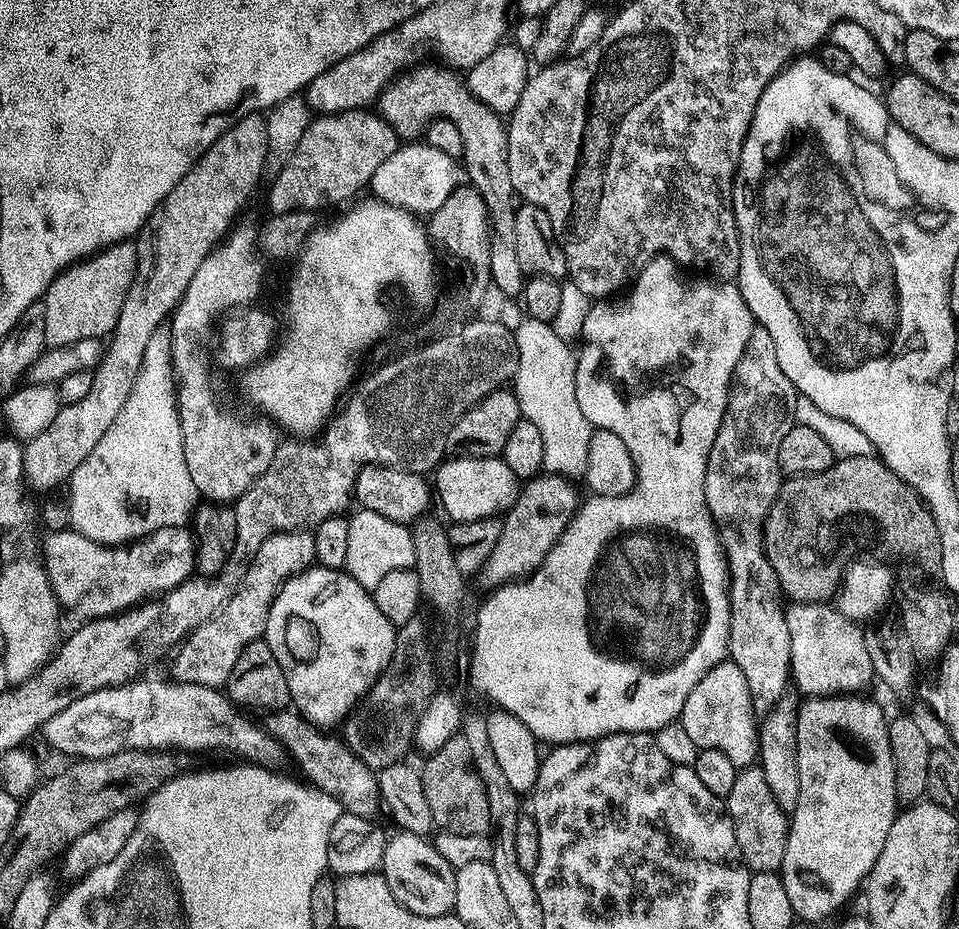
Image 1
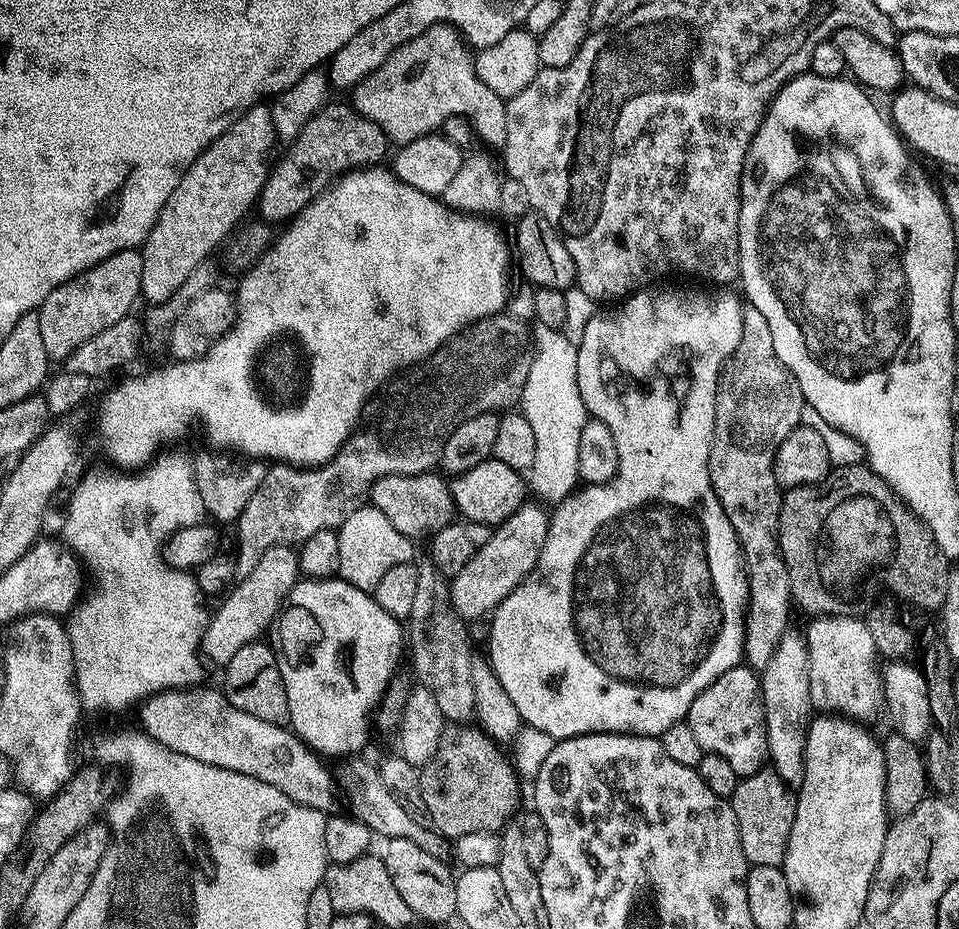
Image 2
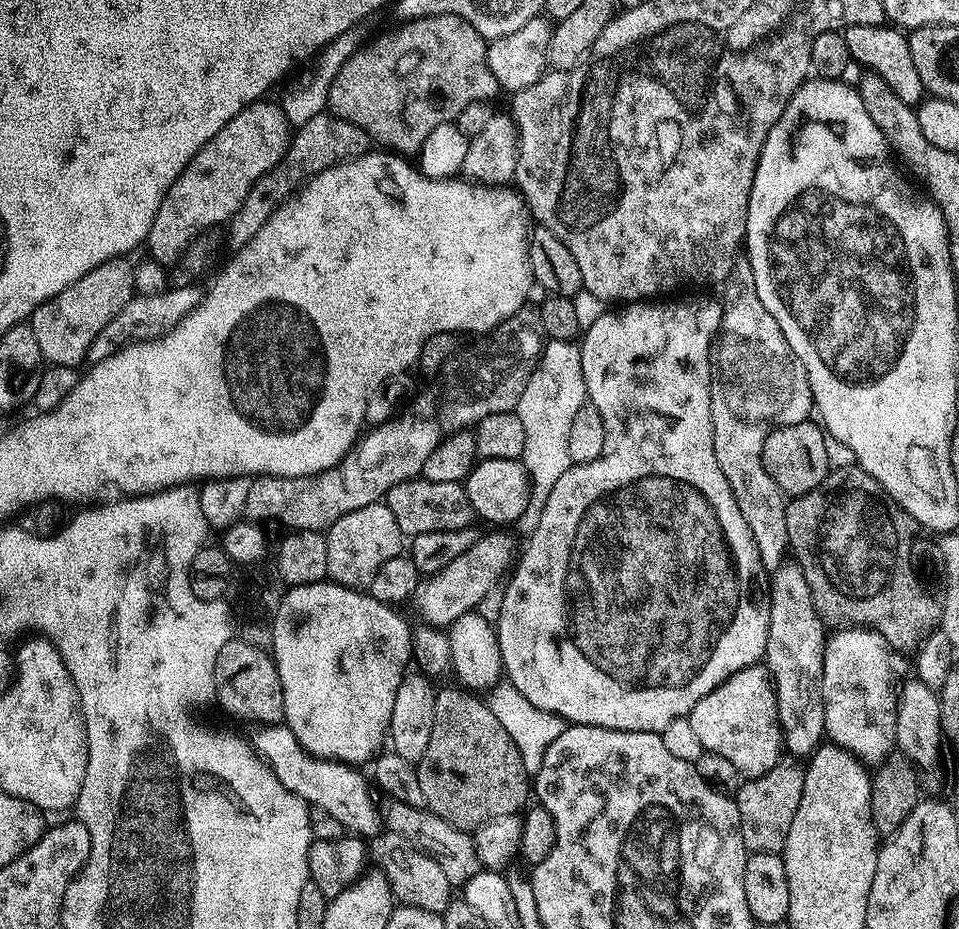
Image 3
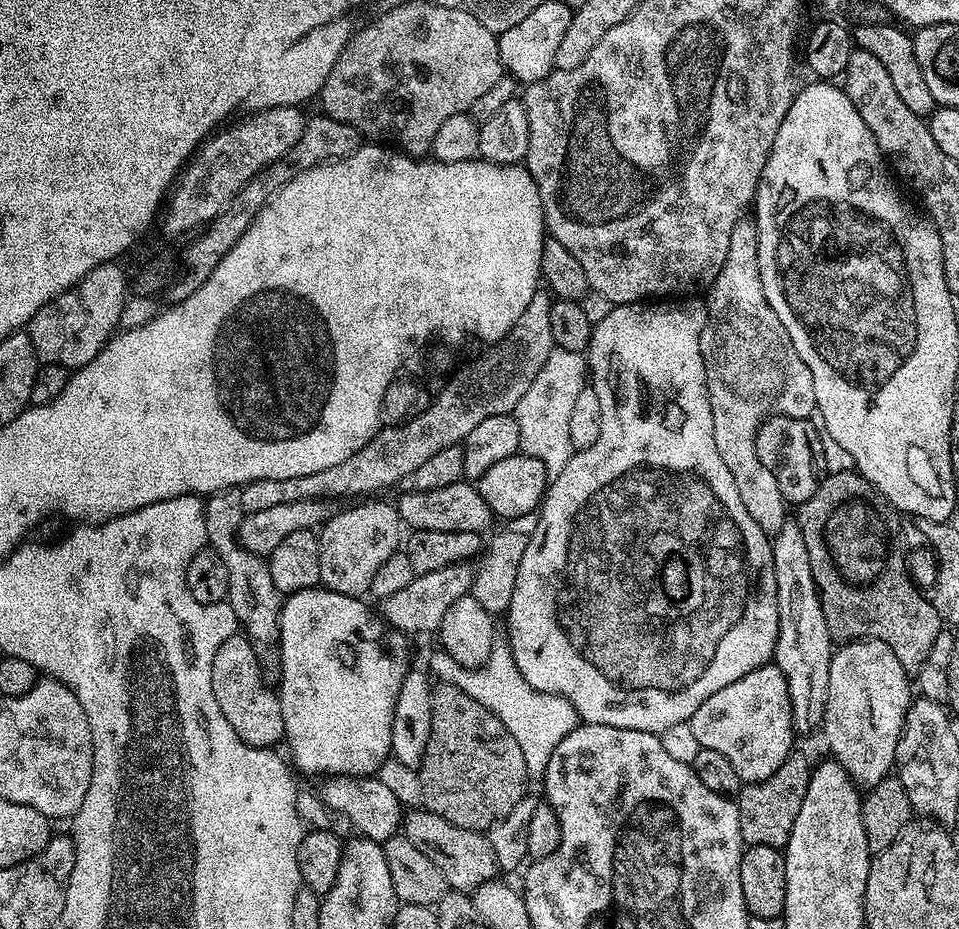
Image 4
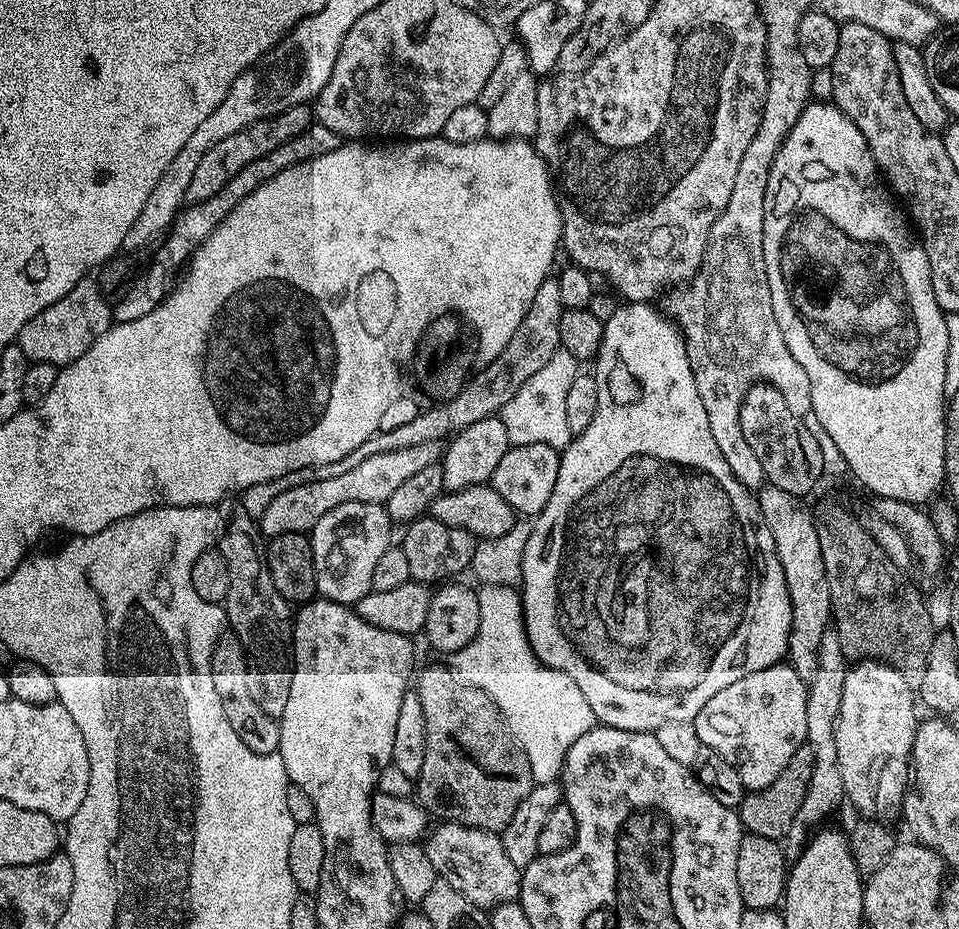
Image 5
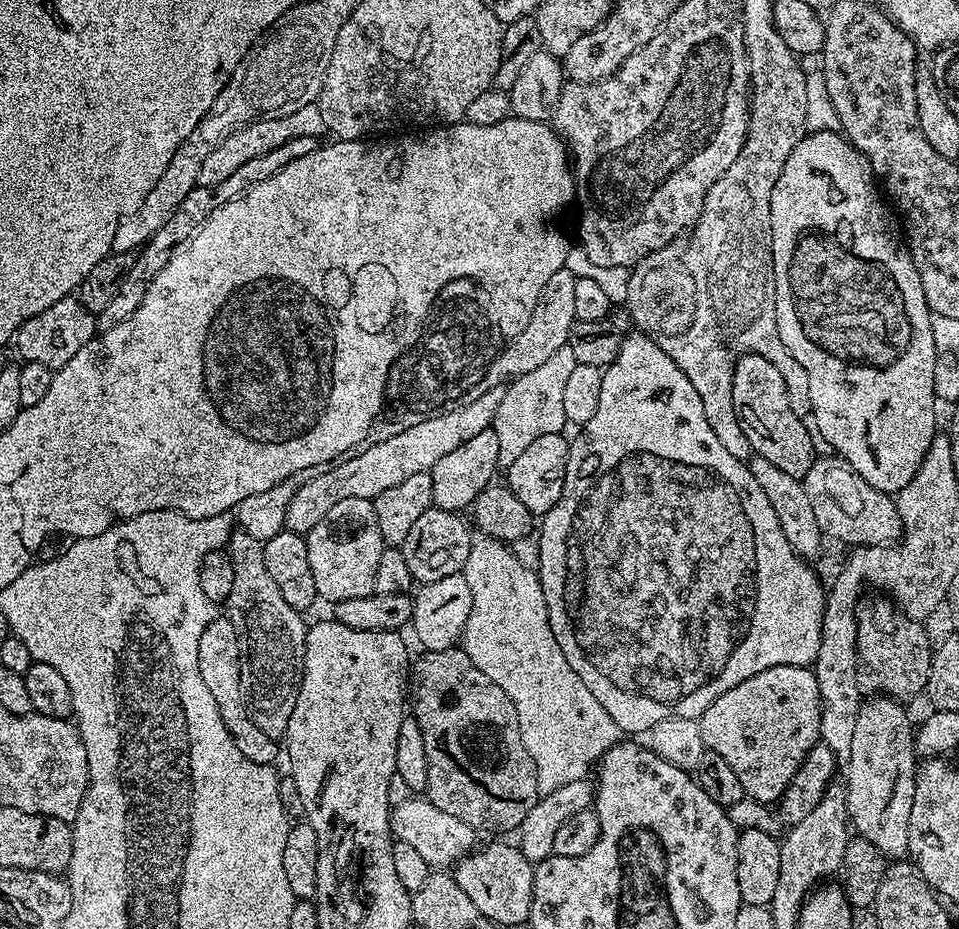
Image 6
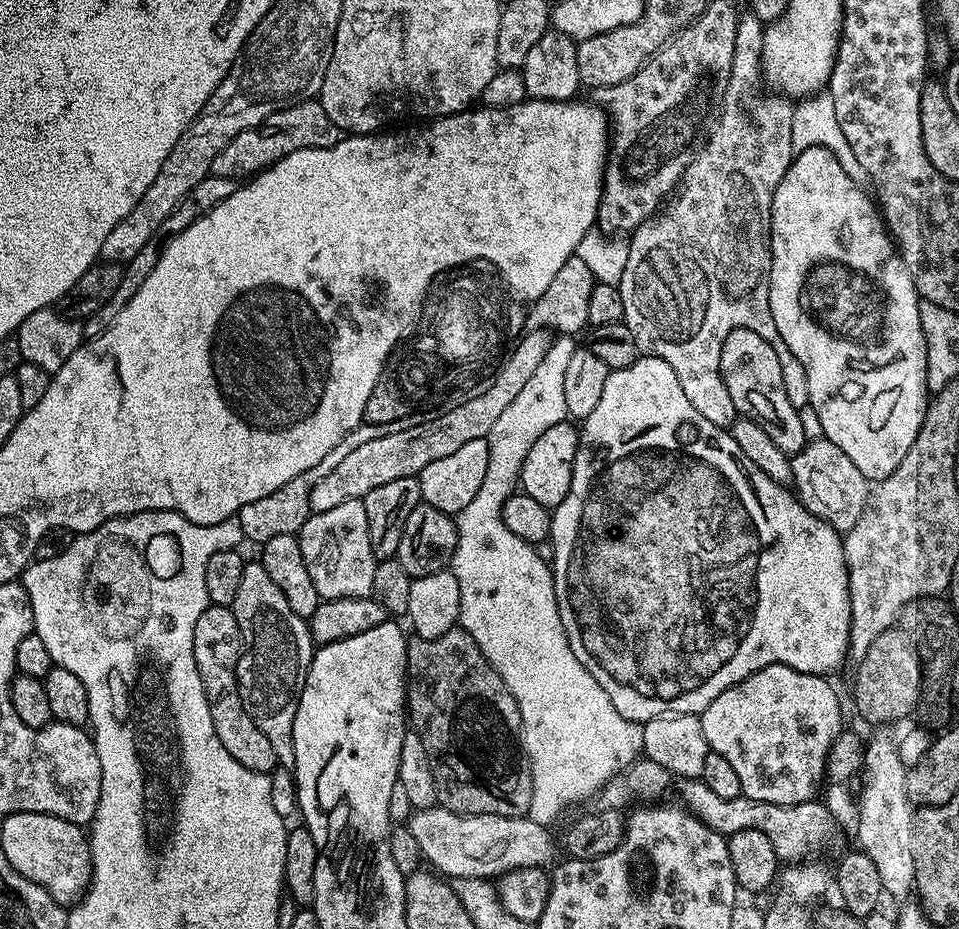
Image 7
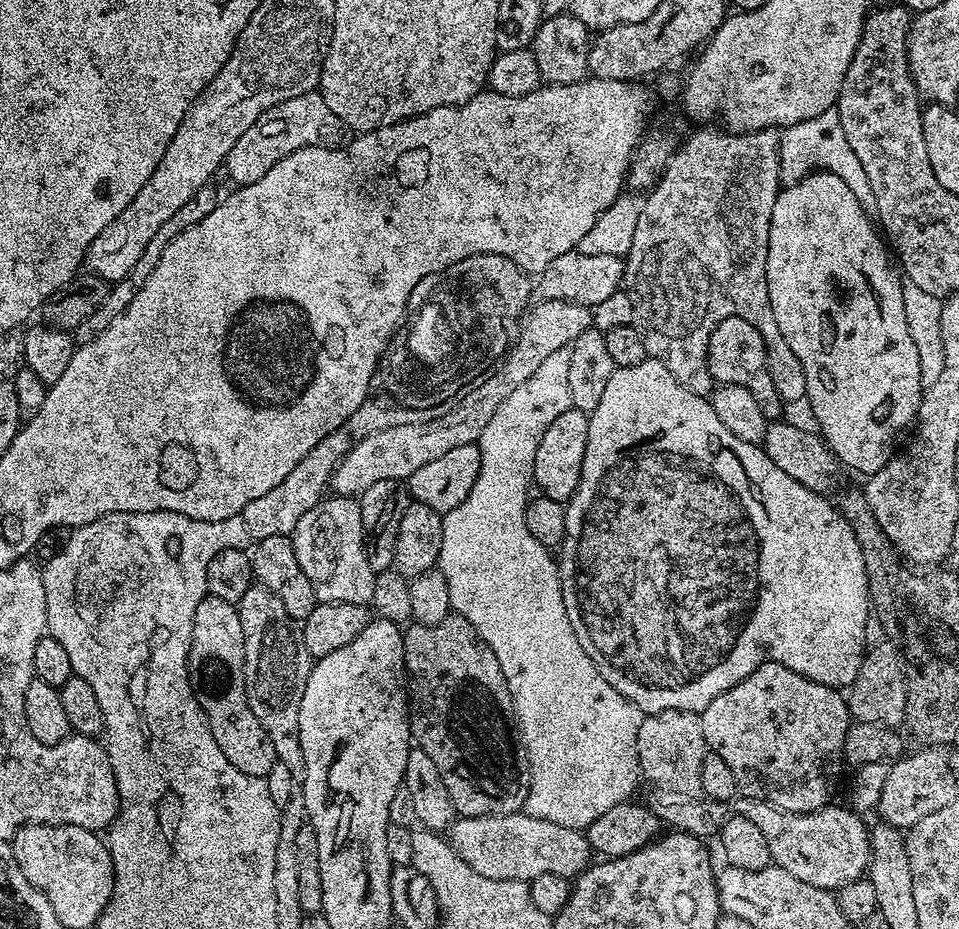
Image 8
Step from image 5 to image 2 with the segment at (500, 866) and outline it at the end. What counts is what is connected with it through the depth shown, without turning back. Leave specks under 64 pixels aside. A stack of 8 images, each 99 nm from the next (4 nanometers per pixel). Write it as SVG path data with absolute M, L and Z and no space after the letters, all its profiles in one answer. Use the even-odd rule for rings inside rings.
M348 758L344 765L338 768L338 788L348 799L348 804L353 808L354 816L367 826L372 834L384 836L388 840L394 838L406 838L414 842L416 846L422 846L426 854L434 854L434 858L447 861L450 856L450 844L445 837L441 836L435 828L427 823L419 824L419 819L414 818L413 813L408 811L390 790L386 790L386 782L382 782L379 767L368 760L356 760L360 758Z

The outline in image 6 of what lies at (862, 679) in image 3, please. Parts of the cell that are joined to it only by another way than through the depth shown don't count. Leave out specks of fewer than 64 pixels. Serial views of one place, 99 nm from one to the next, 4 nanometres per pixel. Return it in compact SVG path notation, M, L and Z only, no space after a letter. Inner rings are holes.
M883 694L865 699L860 706L858 723L854 726L854 742L850 742L850 758L846 765L848 777L848 818L855 835L865 836L885 858L909 855L910 806L914 802L918 757L914 743L914 720L908 717L903 703Z

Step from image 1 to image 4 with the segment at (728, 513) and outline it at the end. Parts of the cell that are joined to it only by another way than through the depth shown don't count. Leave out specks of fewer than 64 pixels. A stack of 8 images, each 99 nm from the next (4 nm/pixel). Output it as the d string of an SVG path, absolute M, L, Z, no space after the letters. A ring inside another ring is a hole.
M751 219L739 220L734 226L734 234L730 234L730 250L726 250L726 262L722 262L718 278L707 289L706 303L708 322L700 335L700 349L706 366L706 386L714 418L714 446L718 446L718 454L722 454L726 470L730 470L730 475L734 478L734 486L738 486L738 494L746 505L746 510L750 510L750 518L754 518L754 522L758 522L764 532L775 534L784 525L786 501L782 490L778 490L778 478L774 478L774 474L770 474L770 470L766 470L766 466L762 466L758 458L756 432L770 416L808 420L816 412L816 399L814 378L806 362L802 362L782 322L778 322L778 314L774 314L774 310L770 310L770 302L766 302L758 270L756 225Z

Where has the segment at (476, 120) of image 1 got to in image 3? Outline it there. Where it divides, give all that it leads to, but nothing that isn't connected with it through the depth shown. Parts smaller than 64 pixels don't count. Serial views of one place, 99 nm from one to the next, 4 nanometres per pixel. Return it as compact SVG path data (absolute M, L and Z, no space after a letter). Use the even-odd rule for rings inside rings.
M423 16L417 20L409 20L400 26L397 32L392 32L389 36L384 36L377 42L373 48L370 46L363 47L356 51L355 54L346 62L338 72L333 85L330 86L329 100L327 111L331 115L342 118L346 122L354 122L368 136L369 141L376 140L381 149L391 150L397 154L419 153L422 142L426 142L426 138L430 134L430 130L434 130L443 124L451 124L455 121L458 114L462 114L462 110L466 110L466 106L471 104L483 104L492 102L496 95L501 95L502 89L500 83L494 78L494 74L490 74L490 66L488 65L488 44L484 37L478 34L478 30L474 30L474 26L470 26L470 22L466 22L457 16Z

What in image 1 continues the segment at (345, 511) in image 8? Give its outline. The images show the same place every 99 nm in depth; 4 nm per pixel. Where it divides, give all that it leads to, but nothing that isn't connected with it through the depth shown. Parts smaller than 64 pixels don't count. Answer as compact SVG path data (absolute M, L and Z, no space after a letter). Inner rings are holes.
M360 508L354 512L348 522L350 535L343 571L352 576L358 586L370 590L378 586L378 582L382 582L382 577L390 574L390 570L402 570L415 565L414 538L409 525L390 522L390 518L374 514L374 510Z

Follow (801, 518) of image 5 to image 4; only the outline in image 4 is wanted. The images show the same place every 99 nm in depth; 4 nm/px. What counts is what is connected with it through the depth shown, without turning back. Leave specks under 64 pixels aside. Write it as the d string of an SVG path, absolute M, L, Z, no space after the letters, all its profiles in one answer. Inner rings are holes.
M792 518L785 519L782 530L775 532L771 541L780 619L774 663L782 670L790 690L793 729L797 733L812 732L815 728L817 731L824 723L834 641L822 614L820 592L814 582L814 570L810 570L810 554L799 523Z

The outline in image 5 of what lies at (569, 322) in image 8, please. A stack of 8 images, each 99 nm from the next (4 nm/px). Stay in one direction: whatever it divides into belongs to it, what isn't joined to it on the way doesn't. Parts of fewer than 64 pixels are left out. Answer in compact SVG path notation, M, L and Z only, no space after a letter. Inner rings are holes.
M439 443L413 444L408 448L385 450L366 458L346 474L334 474L334 478L322 478L314 482L302 482L302 486L290 486L290 490L282 490L270 506L266 506L266 514L258 517L260 531L265 537L281 536L291 532L311 533L312 527L322 518L322 514L330 514L334 506L342 506L346 502L374 502L387 505L390 494L402 486L418 470L437 463L442 456Z

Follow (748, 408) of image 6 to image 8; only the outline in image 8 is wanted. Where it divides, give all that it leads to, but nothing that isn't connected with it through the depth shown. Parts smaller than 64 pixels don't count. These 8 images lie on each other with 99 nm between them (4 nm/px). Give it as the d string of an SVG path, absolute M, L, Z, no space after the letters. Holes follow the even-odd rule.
M741 316L726 318L710 334L710 338L708 339L708 373L711 374L713 381L719 382L720 384L737 384L746 390L750 390L750 394L754 394L754 398L758 398L765 417L779 417L776 415L780 412L782 401L778 390L774 386L774 382L770 378L768 355L766 354L766 346L762 342L762 334L758 334L756 327L750 322L743 320Z

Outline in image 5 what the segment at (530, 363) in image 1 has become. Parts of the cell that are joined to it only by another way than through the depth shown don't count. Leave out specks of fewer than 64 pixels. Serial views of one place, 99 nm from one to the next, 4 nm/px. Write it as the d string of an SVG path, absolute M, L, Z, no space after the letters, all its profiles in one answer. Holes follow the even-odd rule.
M557 354L538 370L522 385L522 390L506 402L506 406L499 412L501 422L506 426L509 445L530 446L531 444L545 444L557 450L567 448L574 438L574 433L566 422L566 394L574 378L578 375L578 362L573 356Z

